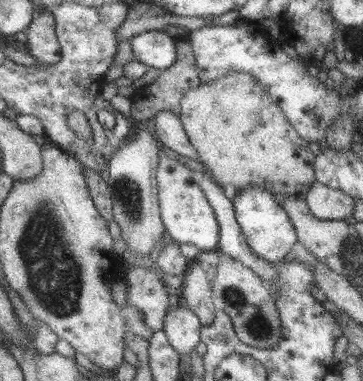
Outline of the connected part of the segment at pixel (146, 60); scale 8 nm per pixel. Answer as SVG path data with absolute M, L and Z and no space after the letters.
M158 30L141 32L130 38L133 58L149 68L164 70L176 60L174 40L168 33Z

